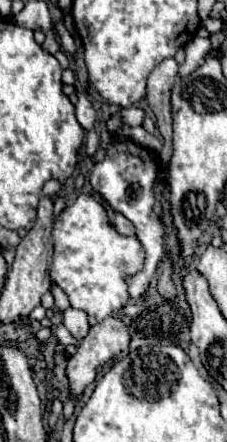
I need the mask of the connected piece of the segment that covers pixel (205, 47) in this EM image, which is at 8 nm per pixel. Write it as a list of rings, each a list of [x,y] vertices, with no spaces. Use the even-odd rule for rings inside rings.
[[[194,36],[186,46],[184,46],[184,52],[186,52],[186,62],[179,67],[179,75],[181,77],[187,76],[194,71],[194,68],[198,68],[198,64],[202,64],[202,60],[206,58],[206,54],[210,52],[210,40],[208,38],[202,38],[202,36]]]

